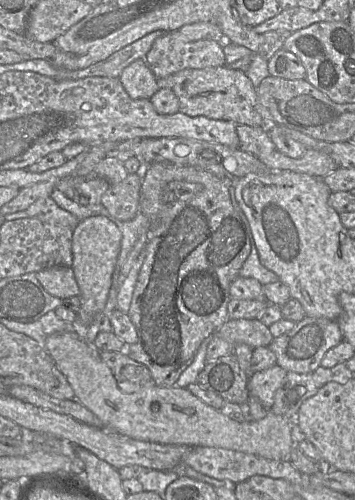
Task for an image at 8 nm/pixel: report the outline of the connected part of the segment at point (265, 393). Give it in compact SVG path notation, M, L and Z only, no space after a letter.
M277 364L266 370L251 373L248 381L249 396L257 398L262 406L270 411L275 392L286 374L287 372Z

